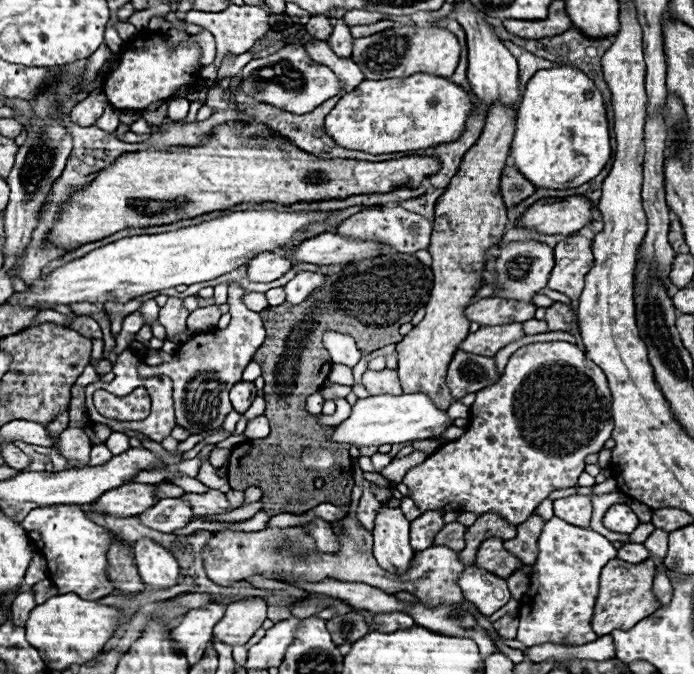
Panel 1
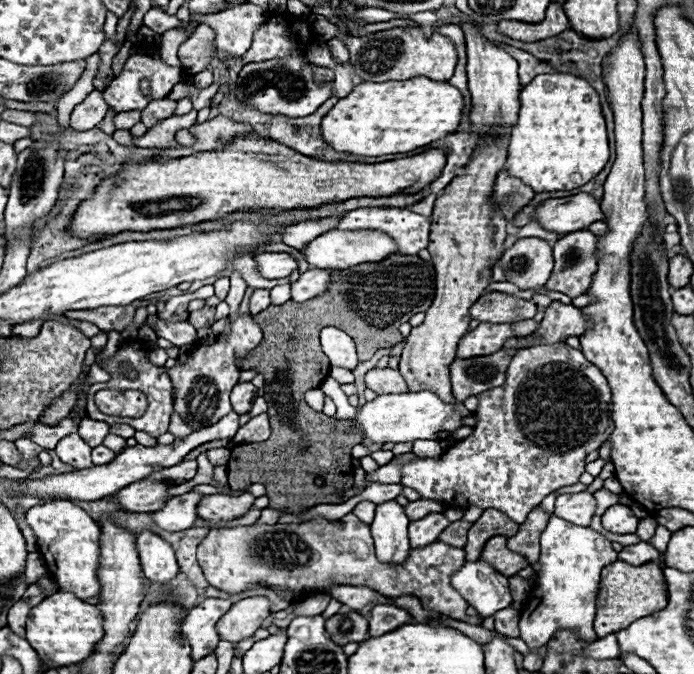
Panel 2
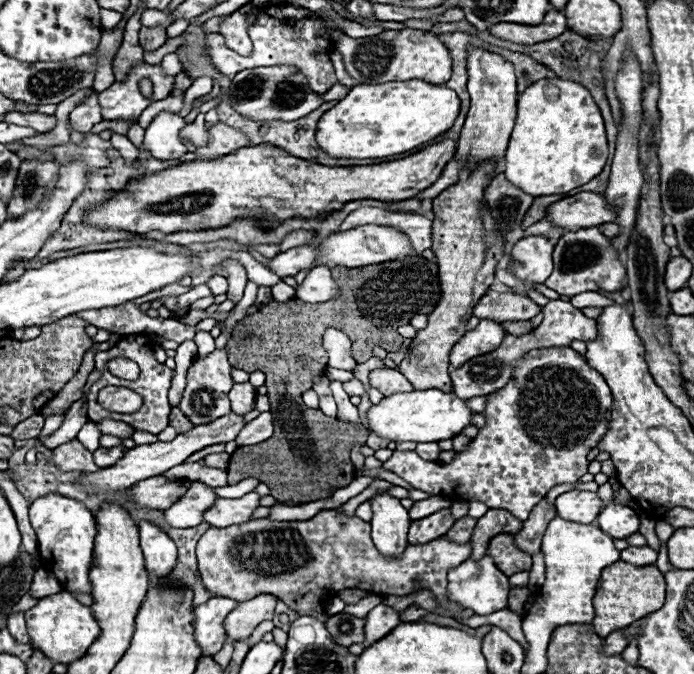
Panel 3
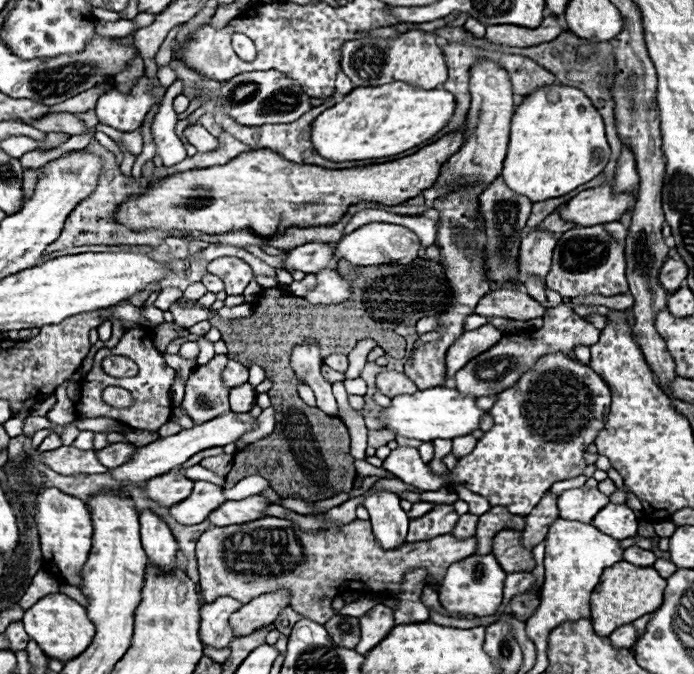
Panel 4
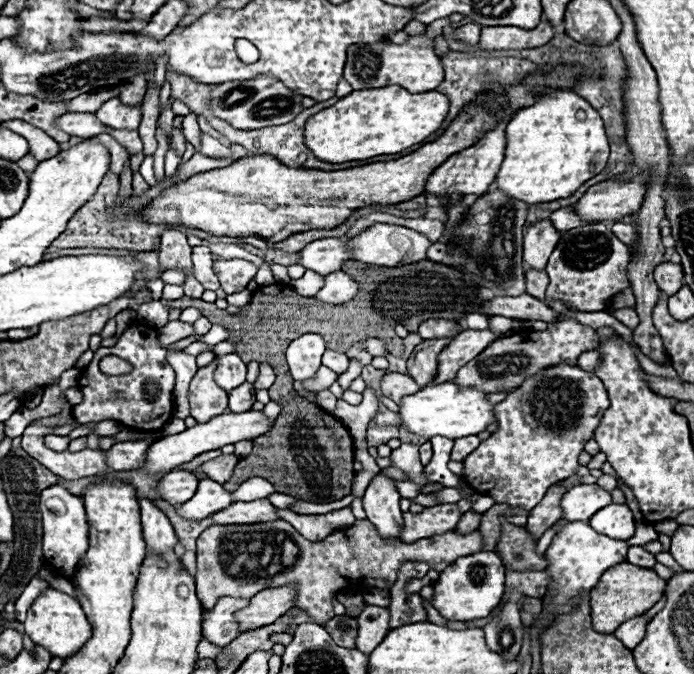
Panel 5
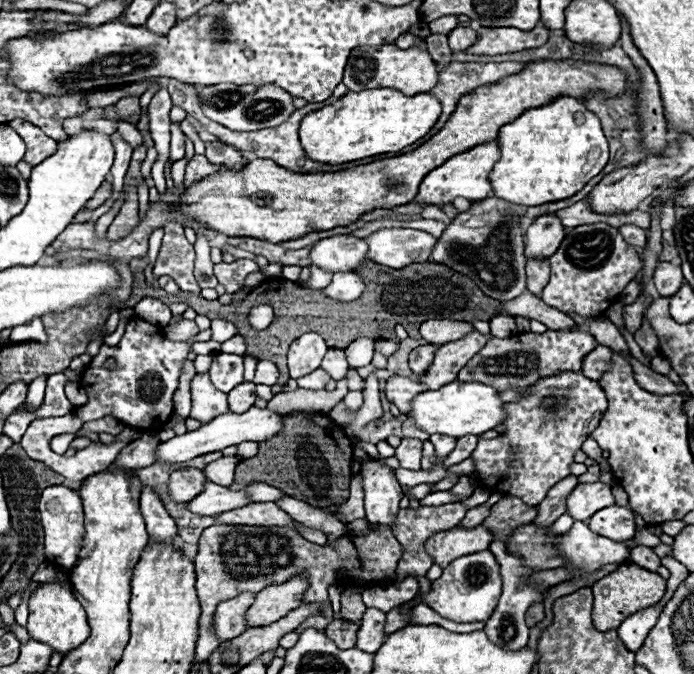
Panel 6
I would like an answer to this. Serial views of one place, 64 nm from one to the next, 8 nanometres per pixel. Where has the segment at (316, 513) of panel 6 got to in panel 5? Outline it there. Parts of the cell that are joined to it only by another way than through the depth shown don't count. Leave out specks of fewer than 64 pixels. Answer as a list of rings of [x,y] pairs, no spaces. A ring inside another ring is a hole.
[[[274,493],[274,496],[270,496],[268,498],[271,504],[274,504],[276,508],[279,509],[292,509],[291,506],[297,502],[296,498],[292,498],[292,496],[281,494],[281,493]]]

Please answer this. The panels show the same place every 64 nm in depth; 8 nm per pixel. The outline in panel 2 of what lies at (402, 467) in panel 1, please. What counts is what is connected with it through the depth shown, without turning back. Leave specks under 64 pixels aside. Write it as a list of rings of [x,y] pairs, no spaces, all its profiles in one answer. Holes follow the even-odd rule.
[[[404,454],[398,462],[390,462],[386,466],[380,466],[378,470],[366,474],[362,488],[366,488],[372,482],[380,482],[380,484],[400,484],[400,468],[404,462],[408,462],[412,458],[412,454]]]

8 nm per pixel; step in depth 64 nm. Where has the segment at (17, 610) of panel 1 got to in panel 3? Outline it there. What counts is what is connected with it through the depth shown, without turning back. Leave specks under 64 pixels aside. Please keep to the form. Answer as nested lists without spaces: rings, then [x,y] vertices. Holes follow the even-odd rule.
[[[22,612],[8,616],[8,630],[10,630],[10,634],[14,636],[14,640],[18,644],[30,643],[30,637],[27,634],[25,618]]]

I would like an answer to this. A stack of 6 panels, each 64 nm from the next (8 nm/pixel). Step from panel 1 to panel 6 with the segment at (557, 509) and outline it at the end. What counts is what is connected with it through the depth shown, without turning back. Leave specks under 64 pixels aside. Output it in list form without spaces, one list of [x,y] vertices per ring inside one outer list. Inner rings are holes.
[[[602,482],[578,484],[568,496],[568,514],[574,520],[588,520],[594,512],[608,508],[612,504],[614,504],[614,496],[608,484]]]

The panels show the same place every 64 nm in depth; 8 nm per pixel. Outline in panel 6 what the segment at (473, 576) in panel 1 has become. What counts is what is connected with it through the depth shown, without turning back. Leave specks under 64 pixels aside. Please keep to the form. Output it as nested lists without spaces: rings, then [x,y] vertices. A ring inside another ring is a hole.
[[[484,550],[484,552],[476,552],[476,554],[468,554],[464,558],[456,558],[454,562],[450,562],[446,568],[444,568],[444,574],[432,582],[430,586],[430,592],[428,594],[422,594],[418,592],[416,596],[416,602],[422,602],[426,606],[430,606],[432,610],[436,610],[442,618],[448,618],[452,622],[480,622],[480,620],[488,620],[492,610],[496,608],[496,602],[500,598],[500,590],[502,590],[502,578],[500,578],[500,566],[498,562],[494,560],[492,552],[490,550]],[[476,568],[482,582],[480,586],[476,586],[468,574],[470,570]]]

